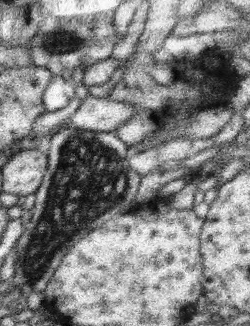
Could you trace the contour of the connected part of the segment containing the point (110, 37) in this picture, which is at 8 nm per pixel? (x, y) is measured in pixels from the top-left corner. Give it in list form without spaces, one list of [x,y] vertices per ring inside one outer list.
[[[47,16],[39,26],[39,31],[28,40],[30,58],[34,65],[48,69],[55,77],[61,68],[74,69],[79,66],[86,70],[98,60],[112,56],[112,49],[123,37],[113,29],[112,22],[106,19],[92,19],[92,22],[81,18],[60,19]]]

